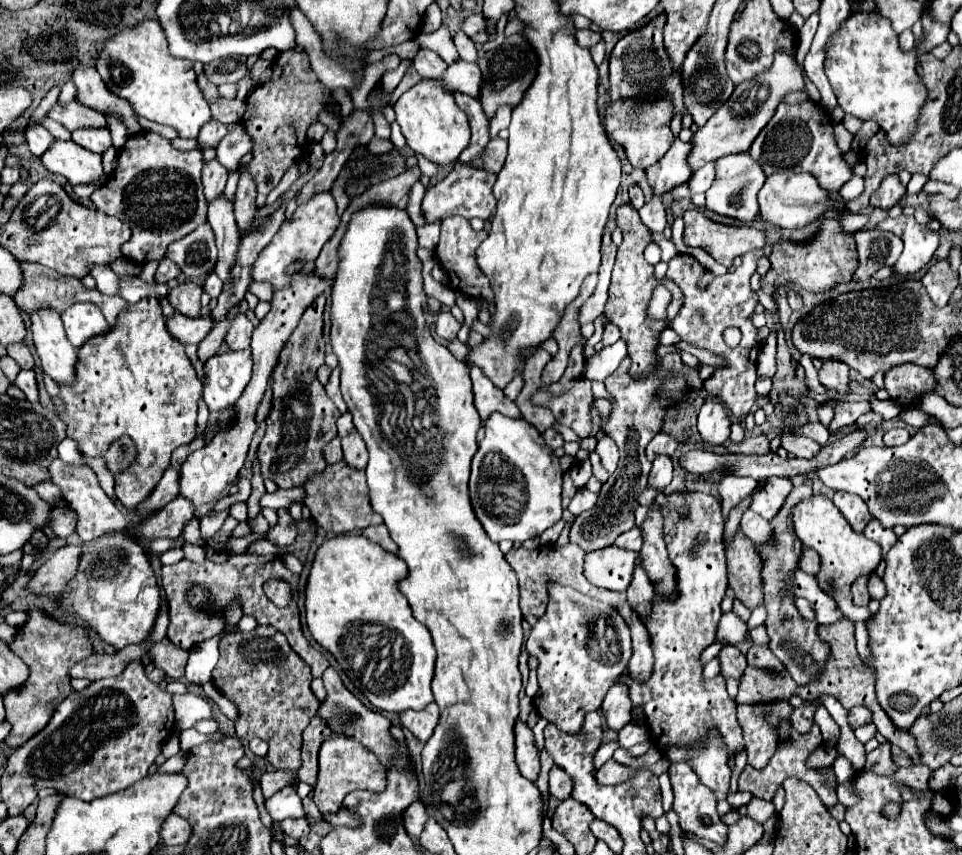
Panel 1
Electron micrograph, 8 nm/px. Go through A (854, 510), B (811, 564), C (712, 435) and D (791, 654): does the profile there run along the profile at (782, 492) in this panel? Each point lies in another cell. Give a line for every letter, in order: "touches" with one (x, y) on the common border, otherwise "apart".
A: apart
B: apart
C: apart
D: touches (782, 504)

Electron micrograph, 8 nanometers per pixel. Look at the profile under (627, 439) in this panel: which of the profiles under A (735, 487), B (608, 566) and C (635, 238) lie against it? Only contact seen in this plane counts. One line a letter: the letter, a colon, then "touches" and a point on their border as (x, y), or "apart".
A: apart
B: touches (599, 548)
C: touches (645, 373)

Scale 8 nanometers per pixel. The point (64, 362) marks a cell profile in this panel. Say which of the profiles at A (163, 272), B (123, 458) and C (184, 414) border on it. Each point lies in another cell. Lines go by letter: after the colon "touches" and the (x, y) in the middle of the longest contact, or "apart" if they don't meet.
A: apart
B: apart
C: touches (75, 372)

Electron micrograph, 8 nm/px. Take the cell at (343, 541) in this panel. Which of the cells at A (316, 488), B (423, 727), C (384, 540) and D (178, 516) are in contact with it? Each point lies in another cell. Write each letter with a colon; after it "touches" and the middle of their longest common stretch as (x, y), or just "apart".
A: touches (348, 533)
B: touches (416, 710)
C: touches (377, 544)
D: apart

